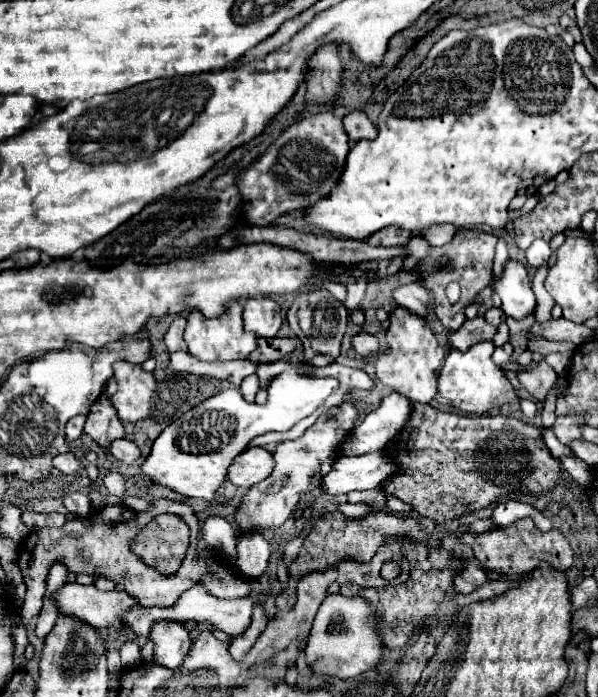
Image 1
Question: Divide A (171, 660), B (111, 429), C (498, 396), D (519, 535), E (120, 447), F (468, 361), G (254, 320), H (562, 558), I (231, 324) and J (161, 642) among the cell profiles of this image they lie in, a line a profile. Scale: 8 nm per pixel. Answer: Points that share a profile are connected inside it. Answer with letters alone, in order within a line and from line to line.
A J
B
C F
D H
E
G
I

